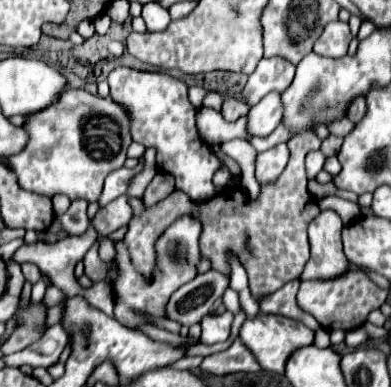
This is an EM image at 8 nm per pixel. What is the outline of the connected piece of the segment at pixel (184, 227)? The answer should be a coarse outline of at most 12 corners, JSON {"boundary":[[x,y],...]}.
{"boundary":[[177,219],[157,241],[155,279],[133,271],[117,241],[115,317],[165,317],[171,293],[197,275],[201,223]]}

